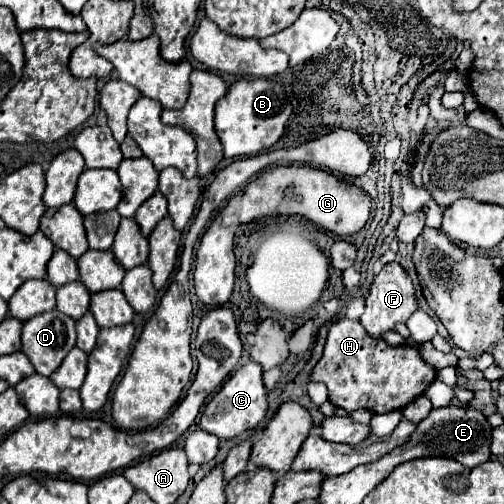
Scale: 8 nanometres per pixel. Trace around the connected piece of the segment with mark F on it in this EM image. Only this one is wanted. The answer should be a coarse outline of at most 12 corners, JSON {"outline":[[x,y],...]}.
{"outline":[[399,262],[373,280],[361,324],[371,336],[395,330],[417,310]]}

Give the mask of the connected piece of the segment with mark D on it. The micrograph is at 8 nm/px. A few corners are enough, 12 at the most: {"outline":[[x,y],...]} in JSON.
{"outline":[[59,310],[33,316],[21,352],[41,376],[75,346],[75,320]]}

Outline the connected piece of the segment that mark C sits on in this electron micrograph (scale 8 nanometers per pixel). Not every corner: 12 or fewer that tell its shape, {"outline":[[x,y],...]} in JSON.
{"outline":[[247,362],[207,402],[199,426],[217,438],[267,412],[261,366]]}

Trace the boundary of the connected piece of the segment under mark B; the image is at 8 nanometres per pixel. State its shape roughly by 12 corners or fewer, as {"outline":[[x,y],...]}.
{"outline":[[237,80],[215,106],[225,158],[269,150],[291,100],[275,80]]}

